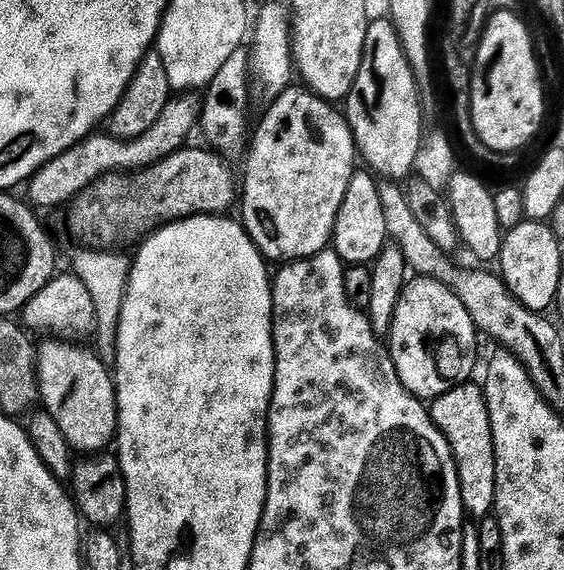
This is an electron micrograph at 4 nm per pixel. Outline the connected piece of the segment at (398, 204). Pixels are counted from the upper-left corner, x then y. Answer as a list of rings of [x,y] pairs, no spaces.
[[[382,180],[377,185],[379,198],[382,200],[383,213],[386,217],[388,237],[393,242],[393,245],[403,252],[409,269],[417,277],[434,279],[449,287],[454,296],[464,304],[466,314],[470,315],[475,329],[479,333],[482,331],[496,340],[502,336],[502,304],[506,304],[510,310],[515,310],[517,313],[510,313],[504,320],[506,336],[503,338],[503,344],[501,345],[519,357],[526,368],[534,370],[536,366],[541,367],[543,365],[542,356],[536,344],[536,336],[532,334],[536,317],[535,313],[528,309],[523,309],[519,312],[521,309],[519,302],[513,298],[512,292],[509,291],[503,279],[497,273],[493,272],[493,274],[490,274],[488,272],[491,271],[482,268],[478,268],[480,270],[472,270],[470,268],[457,267],[452,260],[454,258],[449,253],[438,248],[430,236],[426,234],[421,222],[413,214],[409,206],[409,199],[406,194],[403,194],[400,188],[402,186],[399,183]]]

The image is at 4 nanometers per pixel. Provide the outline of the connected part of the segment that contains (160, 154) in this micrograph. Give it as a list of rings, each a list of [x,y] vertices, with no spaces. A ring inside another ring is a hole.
[[[181,93],[169,100],[158,122],[147,131],[147,134],[132,141],[118,140],[105,134],[96,134],[52,159],[42,167],[27,183],[27,201],[35,209],[50,210],[69,205],[76,197],[100,180],[101,177],[117,172],[139,172],[158,164],[162,160],[178,153],[189,145],[192,134],[201,127],[204,98],[201,93]]]

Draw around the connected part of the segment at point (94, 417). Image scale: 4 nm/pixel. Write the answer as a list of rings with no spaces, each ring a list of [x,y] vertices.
[[[52,338],[52,408],[48,411],[58,422],[66,442],[80,454],[100,454],[116,439],[116,385],[109,365],[90,347],[63,344],[63,339]]]

